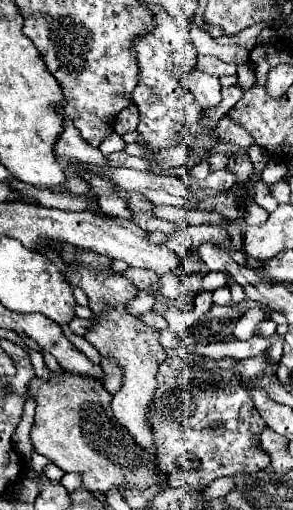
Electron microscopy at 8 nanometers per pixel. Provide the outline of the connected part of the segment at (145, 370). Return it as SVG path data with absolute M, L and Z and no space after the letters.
M124 305L112 311L106 311L104 315L96 315L96 319L98 319L98 325L92 327L84 335L84 339L88 339L88 343L92 343L102 357L112 359L122 369L122 387L112 399L114 417L128 429L128 433L144 451L156 455L154 429L148 423L148 407L156 391L158 361L164 361L168 353L158 343L158 331L152 327L146 327L138 317L130 315Z

